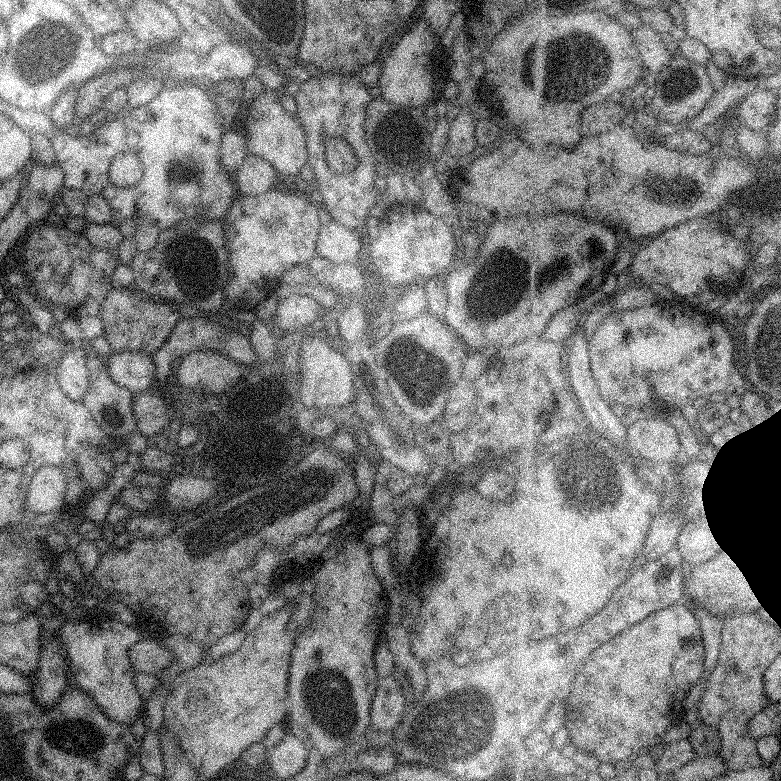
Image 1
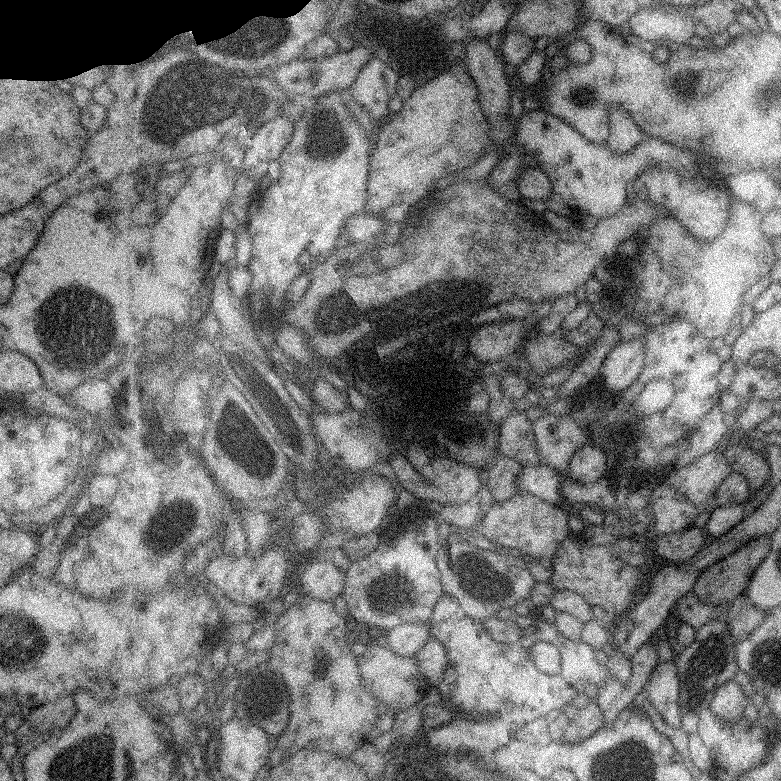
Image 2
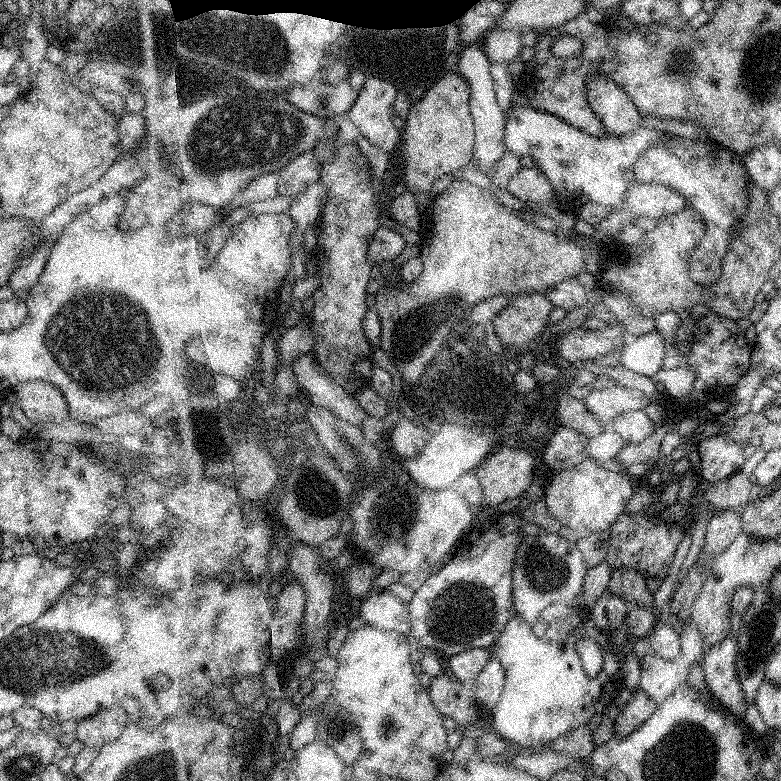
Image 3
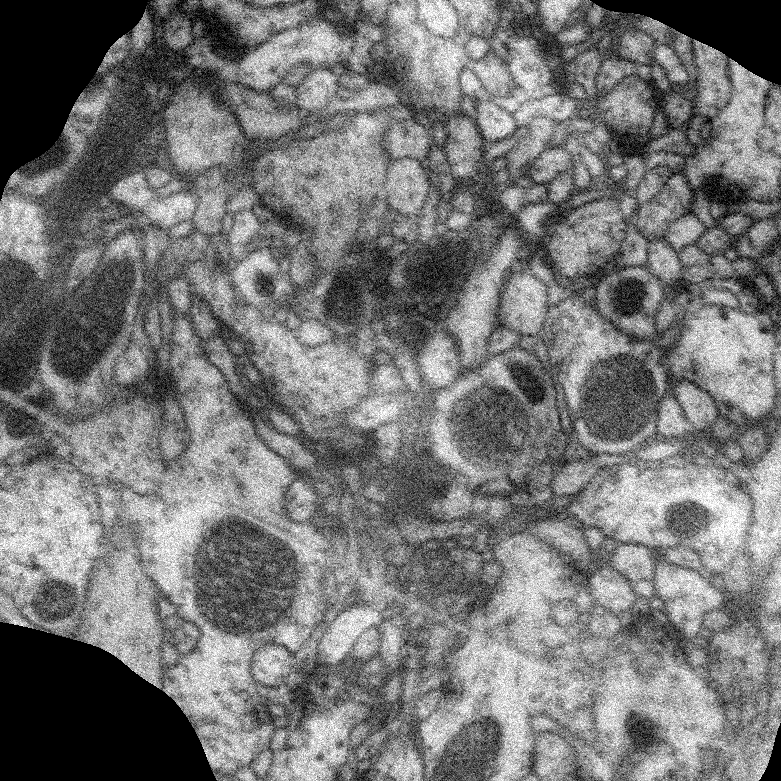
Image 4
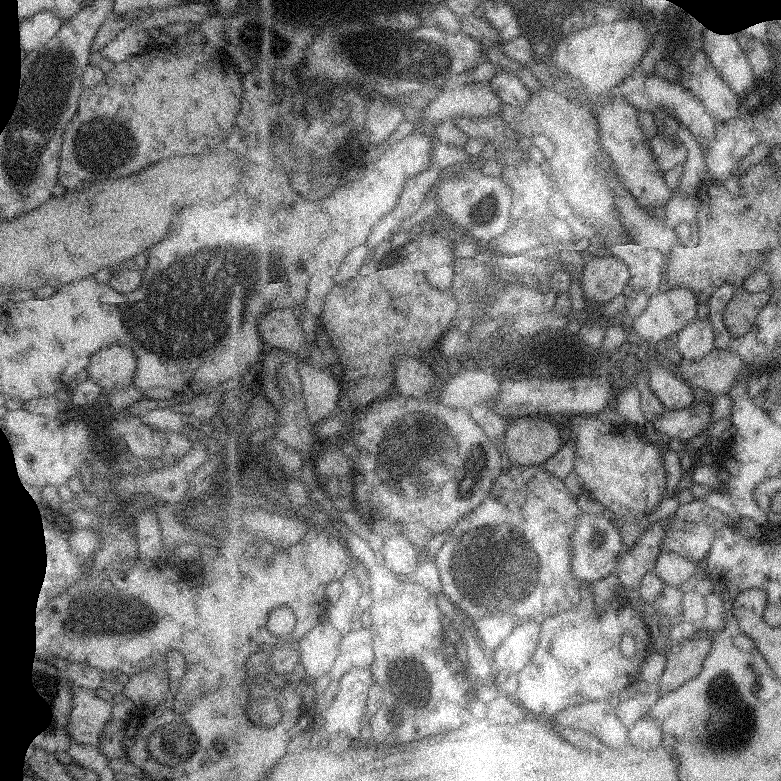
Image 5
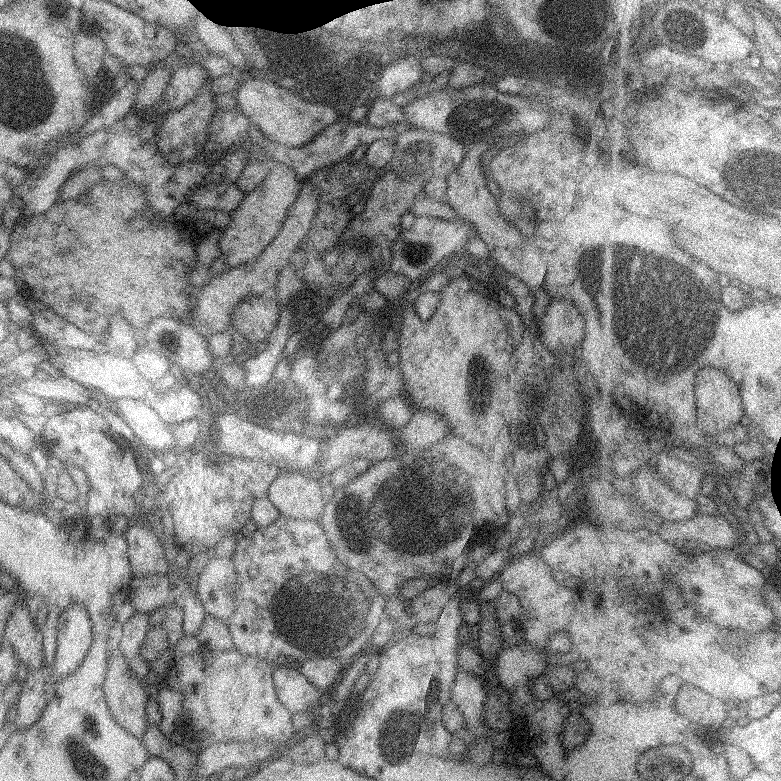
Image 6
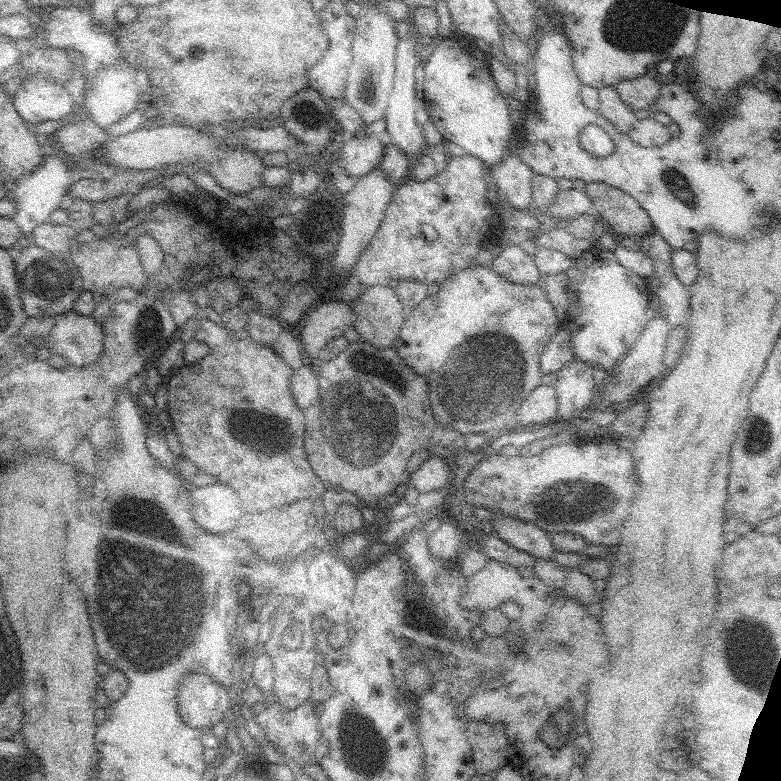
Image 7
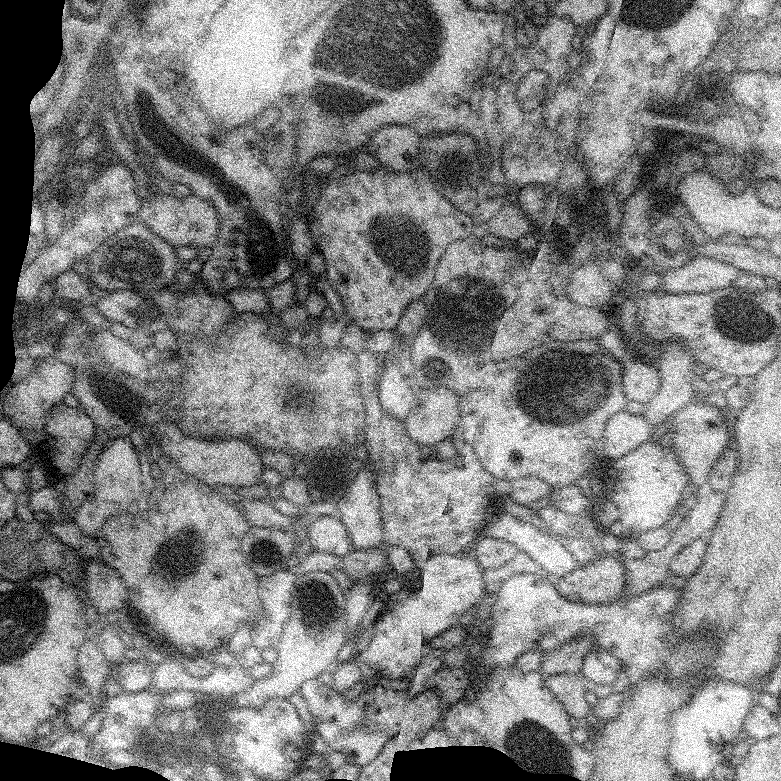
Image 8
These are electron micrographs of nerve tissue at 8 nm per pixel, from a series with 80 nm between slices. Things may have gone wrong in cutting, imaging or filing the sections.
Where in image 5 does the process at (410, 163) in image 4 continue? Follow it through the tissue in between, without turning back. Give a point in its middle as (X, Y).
(604, 277)

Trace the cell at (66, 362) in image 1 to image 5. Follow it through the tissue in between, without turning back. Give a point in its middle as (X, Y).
(673, 394)

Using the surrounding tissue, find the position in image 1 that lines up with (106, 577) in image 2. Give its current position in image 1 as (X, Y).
(558, 244)

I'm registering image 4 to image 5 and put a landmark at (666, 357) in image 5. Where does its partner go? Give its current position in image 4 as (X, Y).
(503, 162)

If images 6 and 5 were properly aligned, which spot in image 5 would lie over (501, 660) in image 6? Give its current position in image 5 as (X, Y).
(330, 642)

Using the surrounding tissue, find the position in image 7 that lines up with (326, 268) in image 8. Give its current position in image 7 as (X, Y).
(199, 364)

